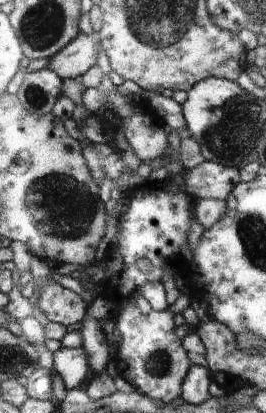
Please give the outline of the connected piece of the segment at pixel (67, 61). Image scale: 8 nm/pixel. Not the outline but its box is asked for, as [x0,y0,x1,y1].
[48,33,104,81]

